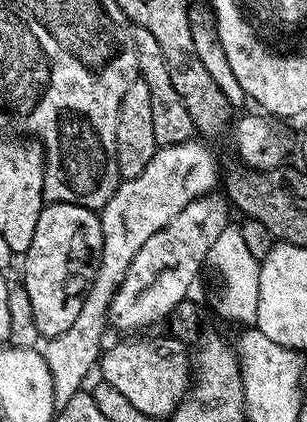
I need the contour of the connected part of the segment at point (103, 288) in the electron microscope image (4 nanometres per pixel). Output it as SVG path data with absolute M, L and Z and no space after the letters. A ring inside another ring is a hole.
M192 138L185 143L175 143L173 146L161 146L155 152L152 161L137 178L120 181L118 190L110 196L109 202L100 209L100 220L102 222L102 254L99 257L99 264L95 269L94 280L91 287L87 289L87 296L81 306L81 314L77 314L77 322L65 330L65 334L50 337L46 341L47 348L42 349L45 362L48 363L49 370L52 372L53 394L55 395L56 405L62 406L73 398L84 387L83 379L99 363L101 347L99 343L103 340L103 327L107 328L108 312L110 302L113 299L115 291L118 290L124 276L132 265L132 260L137 256L138 250L141 250L145 242L157 232L169 224L189 204L197 197L210 195L219 180L219 166L212 150L202 139Z

